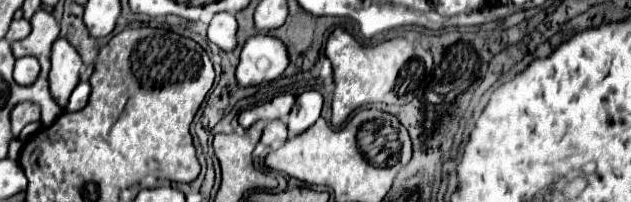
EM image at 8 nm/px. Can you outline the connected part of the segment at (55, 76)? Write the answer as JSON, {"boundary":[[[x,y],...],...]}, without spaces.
{"boundary":[[[57,38],[51,50],[51,74],[49,74],[49,86],[55,102],[65,110],[69,96],[73,88],[79,82],[79,70],[83,62],[79,52],[65,40]]]}

